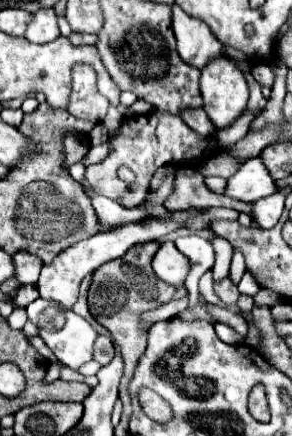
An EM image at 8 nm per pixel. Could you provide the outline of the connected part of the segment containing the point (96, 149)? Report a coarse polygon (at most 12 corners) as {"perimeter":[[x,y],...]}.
{"perimeter":[[108,142],[92,146],[82,158],[84,166],[100,162],[108,154]]}

